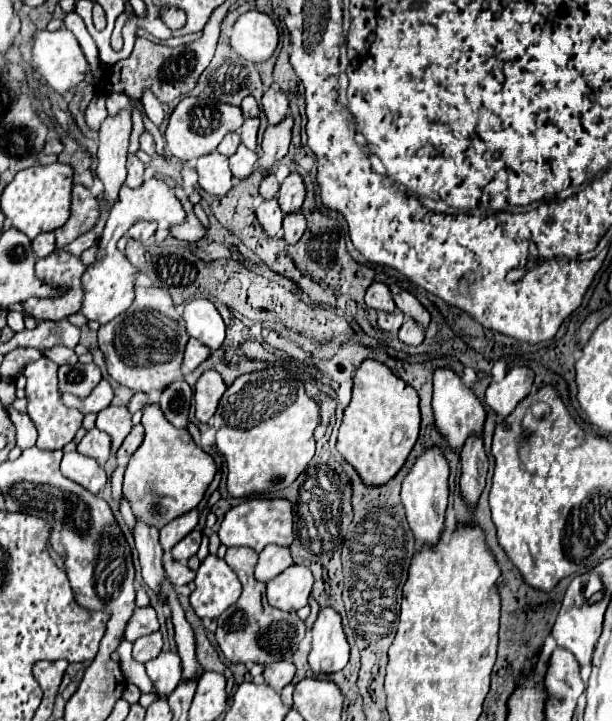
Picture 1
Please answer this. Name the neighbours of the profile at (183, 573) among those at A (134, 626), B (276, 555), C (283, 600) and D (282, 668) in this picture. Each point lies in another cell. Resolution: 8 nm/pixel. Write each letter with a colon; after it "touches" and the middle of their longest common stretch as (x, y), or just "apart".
A: apart
B: apart
C: apart
D: apart

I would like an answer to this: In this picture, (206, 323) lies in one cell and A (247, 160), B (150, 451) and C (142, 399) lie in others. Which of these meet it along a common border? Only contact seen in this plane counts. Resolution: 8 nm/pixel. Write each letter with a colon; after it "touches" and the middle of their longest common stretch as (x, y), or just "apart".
A: apart
B: apart
C: apart

